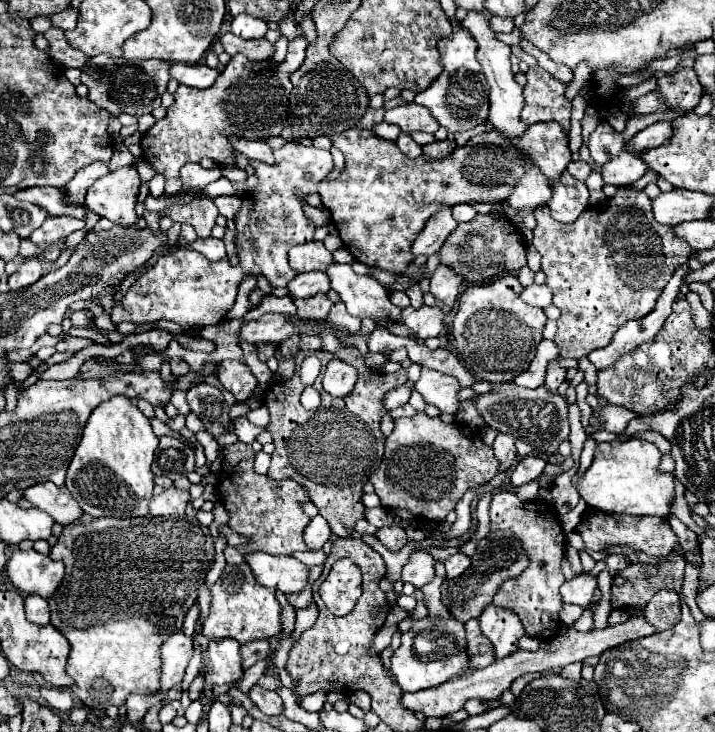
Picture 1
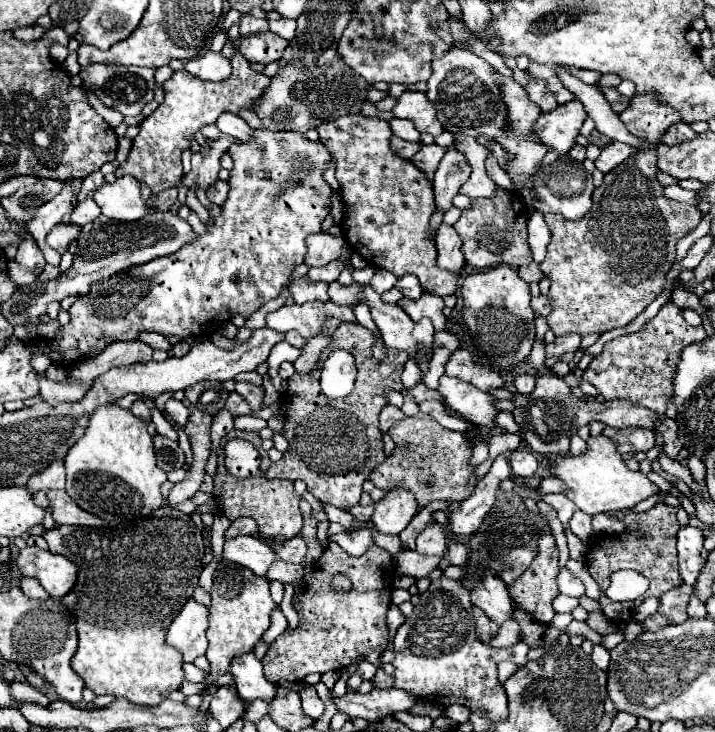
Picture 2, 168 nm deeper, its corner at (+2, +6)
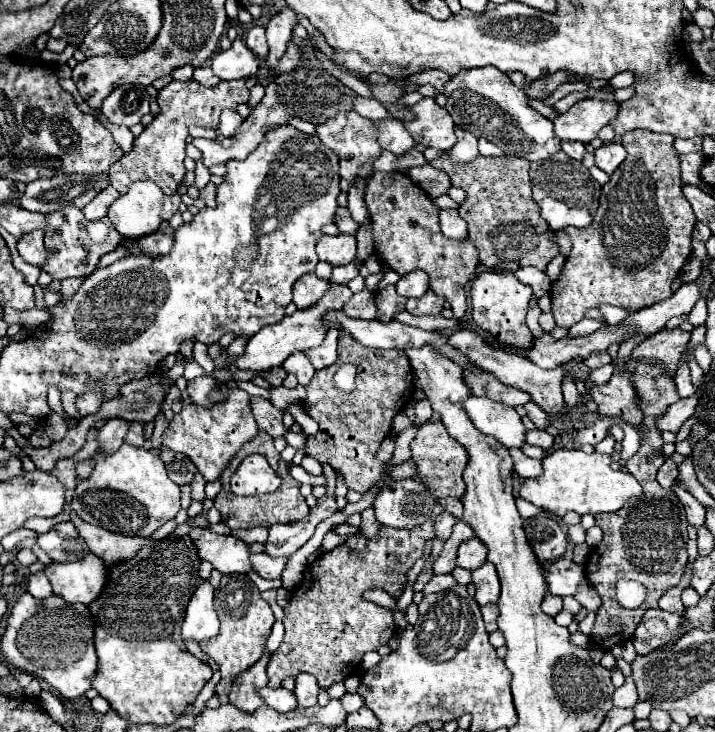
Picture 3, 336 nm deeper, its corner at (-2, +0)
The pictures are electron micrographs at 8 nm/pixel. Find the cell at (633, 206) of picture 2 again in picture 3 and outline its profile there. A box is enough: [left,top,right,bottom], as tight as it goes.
[550,130,696,326]

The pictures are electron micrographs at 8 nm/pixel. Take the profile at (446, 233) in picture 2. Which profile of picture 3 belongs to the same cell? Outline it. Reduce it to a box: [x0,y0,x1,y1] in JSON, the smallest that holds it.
[440,210,466,238]

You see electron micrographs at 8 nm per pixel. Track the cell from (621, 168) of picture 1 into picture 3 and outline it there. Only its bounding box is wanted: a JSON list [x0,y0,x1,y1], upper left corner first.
[594,140,626,174]

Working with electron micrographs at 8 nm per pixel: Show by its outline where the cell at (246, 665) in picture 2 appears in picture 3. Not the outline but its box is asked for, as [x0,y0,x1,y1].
[260,688,298,712]

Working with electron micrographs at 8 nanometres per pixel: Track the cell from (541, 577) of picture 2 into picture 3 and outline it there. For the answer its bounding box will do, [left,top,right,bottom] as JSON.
[542,594,562,616]

